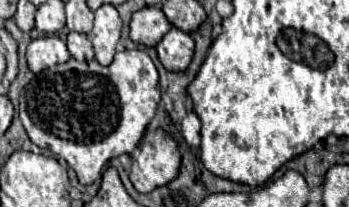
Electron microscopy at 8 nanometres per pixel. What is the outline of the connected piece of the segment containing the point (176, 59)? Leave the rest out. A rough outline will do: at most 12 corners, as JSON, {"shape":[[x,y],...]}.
{"shape":[[172,28],[156,46],[170,72],[188,68],[194,54],[190,34]]}

